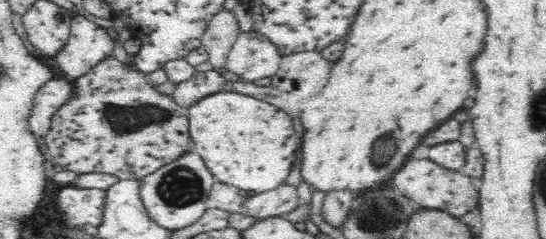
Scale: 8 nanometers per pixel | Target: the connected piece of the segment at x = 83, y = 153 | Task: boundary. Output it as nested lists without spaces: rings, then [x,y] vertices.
[[[109,56],[87,74],[73,79],[69,100],[53,114],[51,128],[44,136],[42,147],[47,159],[76,174],[105,173],[115,175],[118,180],[139,181],[163,165],[177,160],[184,152],[192,150],[187,110],[179,106],[172,95],[163,94],[148,84],[146,76],[147,73],[135,68],[131,58]]]

